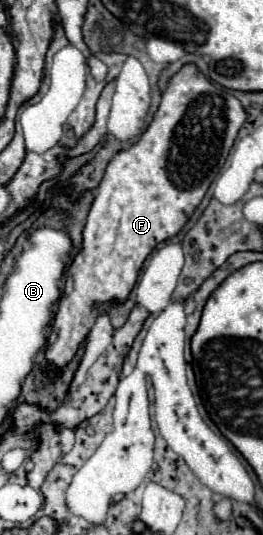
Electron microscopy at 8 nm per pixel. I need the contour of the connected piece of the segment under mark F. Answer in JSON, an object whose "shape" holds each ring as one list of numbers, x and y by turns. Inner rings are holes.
{"shape":[[185,65,169,81,167,89,163,91,161,105,141,139,129,149,119,151,111,159,97,187,97,195,83,229,83,247,65,271,63,297,59,299,59,307,51,325,51,335,45,345,45,361,53,377,59,377,59,369,67,367,73,361,79,345,87,339,97,317,103,313,105,303,125,303,137,283,139,271,149,253,159,243,175,237,189,221,197,205,203,201,211,181,215,179,215,173,223,167,245,119,247,113,243,111,241,103,227,89,203,77,195,65]]}

